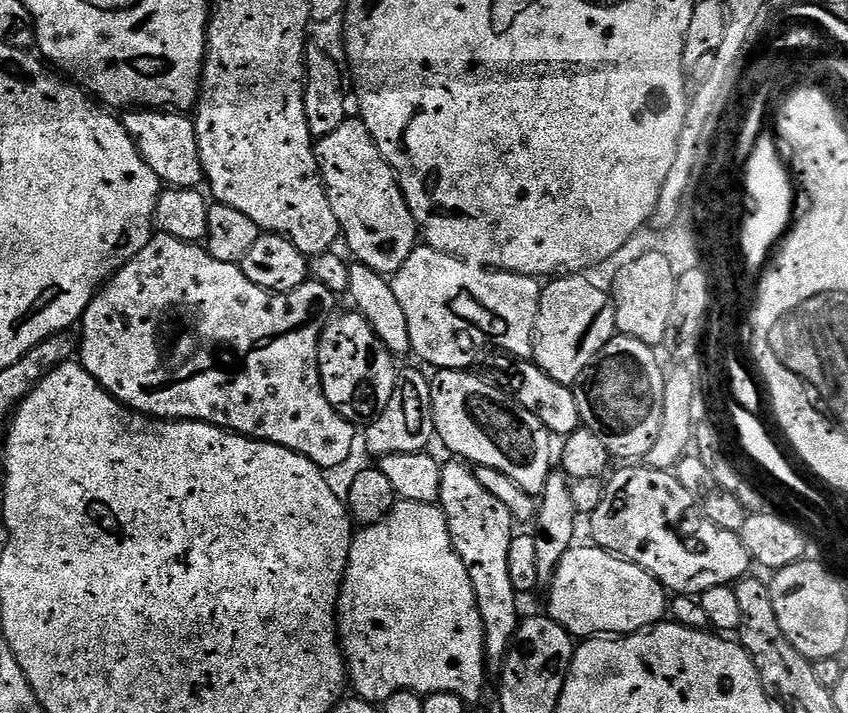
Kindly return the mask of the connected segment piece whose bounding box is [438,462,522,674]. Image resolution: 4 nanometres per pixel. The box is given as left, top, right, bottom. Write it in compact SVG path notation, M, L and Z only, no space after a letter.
M445 463L440 470L440 498L439 505L444 511L444 517L448 523L448 529L452 535L452 545L462 558L462 562L468 567L470 574L470 586L474 586L474 594L478 602L478 614L482 618L484 627L484 654L487 657L486 668L489 673L496 674L504 667L504 657L512 651L512 641L516 638L516 632L520 628L522 613L518 593L514 590L514 582L510 582L510 542L514 535L514 521L510 510L478 482L475 471L467 463Z

